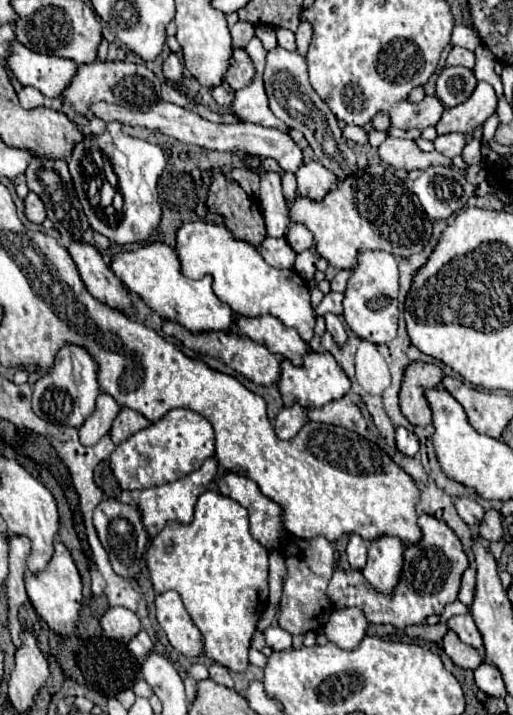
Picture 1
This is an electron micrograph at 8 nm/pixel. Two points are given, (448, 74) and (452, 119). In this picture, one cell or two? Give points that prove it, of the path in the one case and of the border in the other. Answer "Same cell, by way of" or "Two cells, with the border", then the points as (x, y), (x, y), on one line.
Two cells, with the border (450, 108), (454, 108), (468, 100), (478, 82)

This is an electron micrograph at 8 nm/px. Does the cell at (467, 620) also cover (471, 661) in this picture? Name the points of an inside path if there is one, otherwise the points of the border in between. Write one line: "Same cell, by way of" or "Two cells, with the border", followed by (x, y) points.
Two cells, with the border (450, 629), (465, 644), (481, 651)

